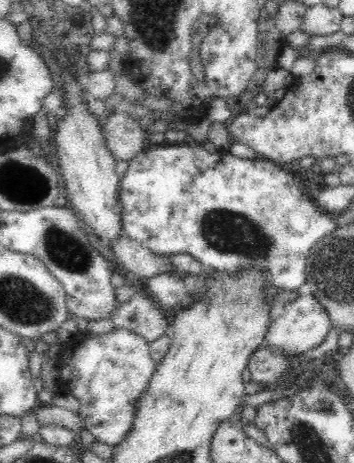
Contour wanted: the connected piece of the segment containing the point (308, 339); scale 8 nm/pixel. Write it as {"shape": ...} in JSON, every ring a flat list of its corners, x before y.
{"shape":[[300,294,293,302,288,302,282,310,282,314,271,322,265,337,266,346,272,350,280,350,280,353,288,355,303,355,308,349,318,347,331,330,329,315,322,304,313,296]]}

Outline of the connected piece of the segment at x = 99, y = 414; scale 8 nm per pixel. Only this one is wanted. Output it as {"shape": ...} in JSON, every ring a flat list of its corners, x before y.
{"shape":[[115,328,108,334,92,335,92,338,94,340,80,340,82,346,76,346,80,358,66,358,66,350,60,348,56,360,59,380,78,399,84,428,96,440,114,447,130,431,136,400,156,371,157,363,150,357,149,343,132,330]]}

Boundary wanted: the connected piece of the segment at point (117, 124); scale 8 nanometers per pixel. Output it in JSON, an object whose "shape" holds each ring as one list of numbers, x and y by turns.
{"shape":[[113,112,108,117,108,122,104,126,103,135,105,136,105,143,107,149,112,153,114,158,118,161,130,160,137,154,144,151,145,131,140,127,140,121,135,116,130,116,127,112]]}

